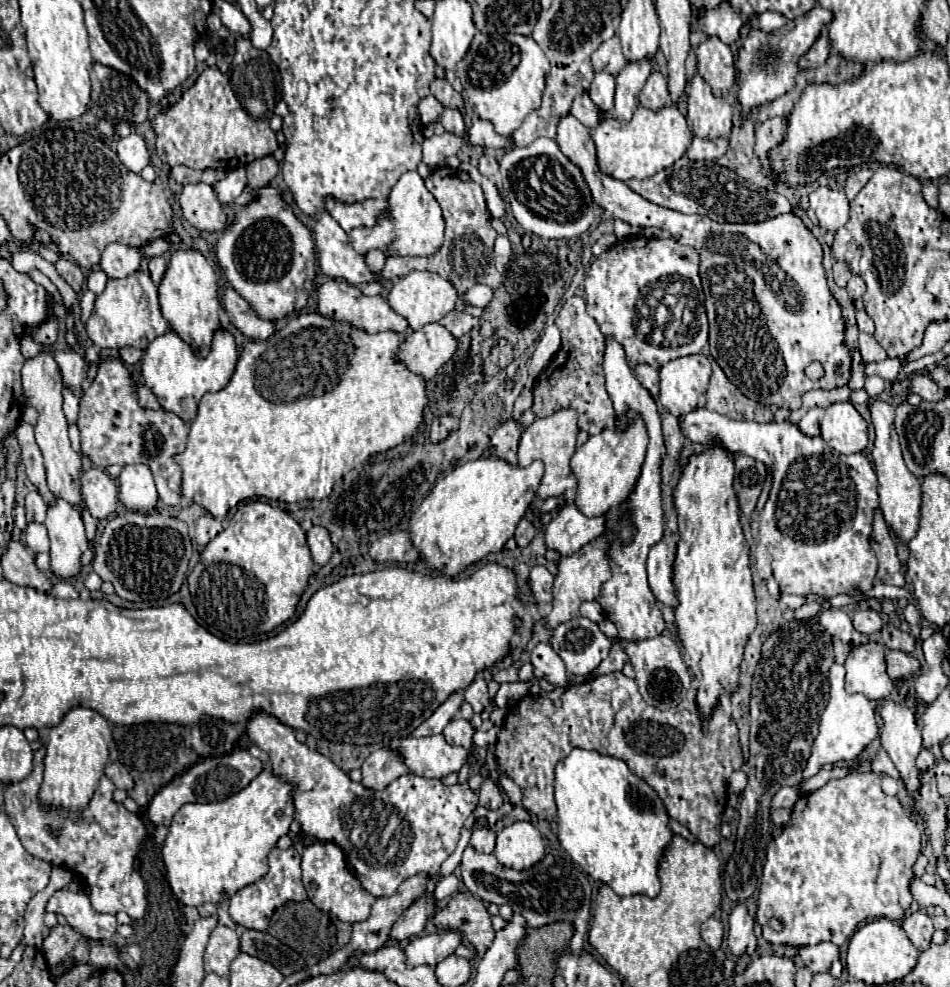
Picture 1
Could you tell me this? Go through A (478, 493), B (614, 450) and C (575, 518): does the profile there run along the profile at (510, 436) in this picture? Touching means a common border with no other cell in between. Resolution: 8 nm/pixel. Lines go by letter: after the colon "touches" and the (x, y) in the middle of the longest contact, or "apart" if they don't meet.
A: touches (501, 458)
B: apart
C: apart

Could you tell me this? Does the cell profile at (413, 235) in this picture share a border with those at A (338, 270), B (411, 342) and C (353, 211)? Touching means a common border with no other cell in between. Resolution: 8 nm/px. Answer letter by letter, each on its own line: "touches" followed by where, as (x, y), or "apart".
A: touches (354, 247)
B: apart
C: touches (367, 227)

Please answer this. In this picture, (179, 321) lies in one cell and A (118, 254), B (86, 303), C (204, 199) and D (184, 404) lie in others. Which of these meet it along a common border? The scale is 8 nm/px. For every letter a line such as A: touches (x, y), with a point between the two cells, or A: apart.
A: apart
B: apart
C: apart
D: touches (191, 346)

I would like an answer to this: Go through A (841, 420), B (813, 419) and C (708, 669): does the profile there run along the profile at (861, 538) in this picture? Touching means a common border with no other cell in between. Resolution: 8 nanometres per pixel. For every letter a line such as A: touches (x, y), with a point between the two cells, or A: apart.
A: touches (836, 451)
B: touches (806, 434)
C: touches (720, 448)

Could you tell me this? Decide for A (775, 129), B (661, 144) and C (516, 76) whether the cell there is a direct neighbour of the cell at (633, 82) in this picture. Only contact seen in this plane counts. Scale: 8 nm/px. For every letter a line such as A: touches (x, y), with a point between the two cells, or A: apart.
A: apart
B: touches (627, 120)
C: apart

